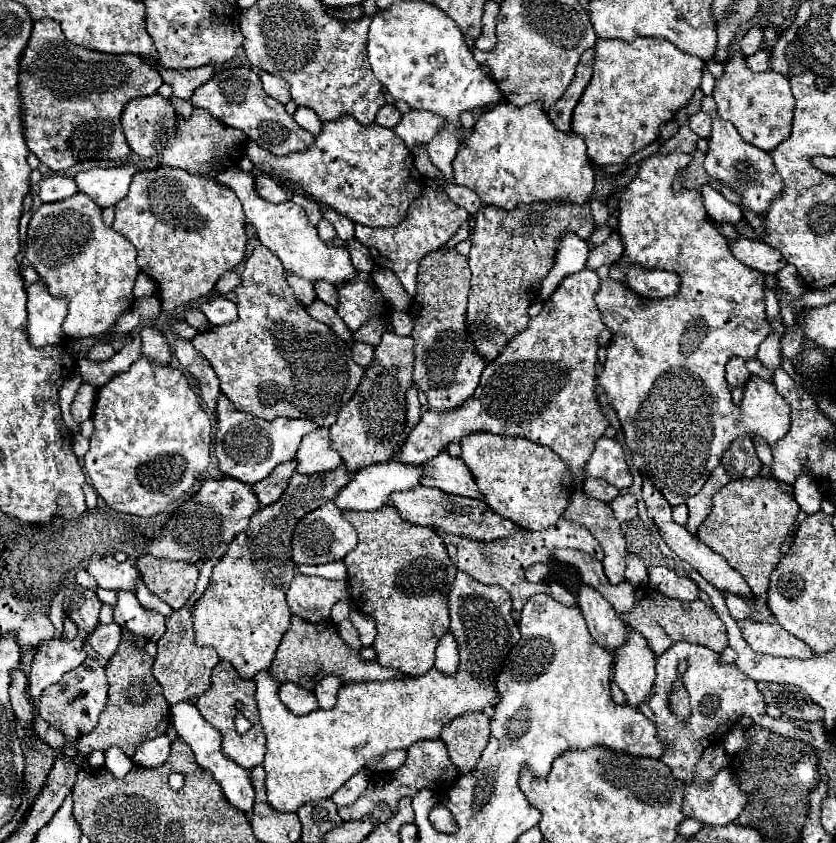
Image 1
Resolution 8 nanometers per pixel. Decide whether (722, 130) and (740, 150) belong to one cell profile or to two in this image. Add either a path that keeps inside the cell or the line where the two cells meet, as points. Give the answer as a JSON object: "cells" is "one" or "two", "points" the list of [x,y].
{"cells":"one","points":[[738,149]]}

